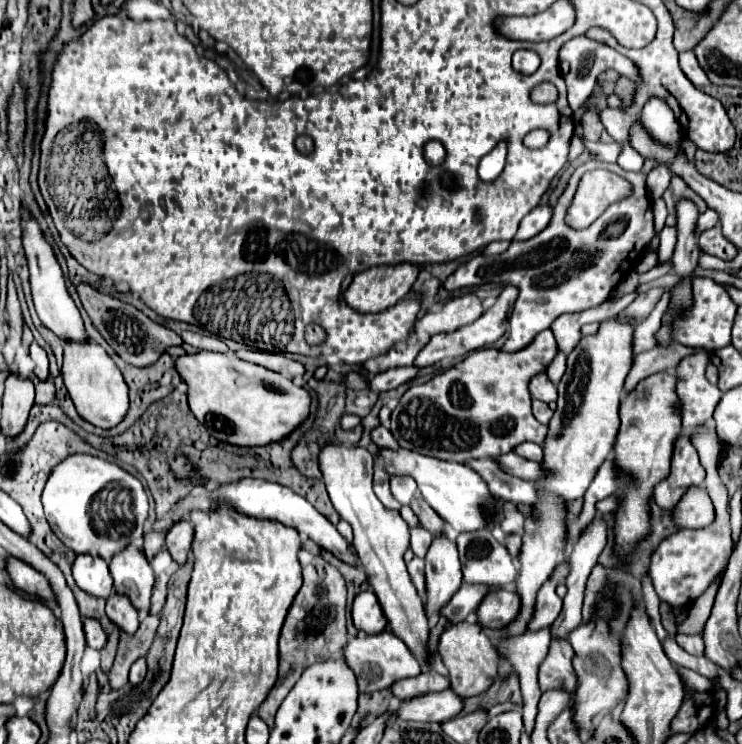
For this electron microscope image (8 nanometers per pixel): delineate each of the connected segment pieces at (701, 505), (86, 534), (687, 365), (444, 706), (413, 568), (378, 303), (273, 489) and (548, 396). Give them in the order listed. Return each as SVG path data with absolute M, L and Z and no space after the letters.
M690 488L690 494L672 511L674 523L682 528L704 528L714 522L714 506L704 488Z
M70 454L54 466L42 494L42 504L54 534L70 550L76 554L102 554L108 560L142 538L148 518L148 494L142 482L122 466L90 454Z
M701 351L684 358L676 374L682 374L678 394L682 394L682 434L690 434L698 424L708 422L720 402L722 392L705 377L708 352Z
M444 690L438 694L424 694L422 698L412 698L412 702L400 702L398 716L422 722L446 722L460 714L462 708L462 698L452 690Z
M414 556L414 558L408 562L408 572L410 572L410 578L412 578L418 594L422 596L422 594L424 594L424 588L426 588L426 580L424 580L424 560Z
M414 264L372 266L354 276L344 298L358 312L382 312L400 302L418 278Z
M244 478L244 480L238 480L234 484L226 484L226 486L220 486L212 492L206 492L206 490L200 490L200 492L194 492L190 494L188 498L182 500L182 504L174 510L176 512L176 520L180 520L182 514L186 512L192 512L194 506L198 506L198 510L210 510L210 506L216 506L218 502L230 502L236 510L240 510L242 514L248 514L248 516L256 516L256 518L270 518L270 520L278 520L282 522L284 526L290 526L294 528L296 532L300 534L306 534L310 540L314 540L320 548L332 552L338 560L350 564L350 566L360 566L360 560L354 552L350 552L350 544L344 540L344 536L336 530L334 524L330 524L328 518L324 518L308 500L304 500L302 496L294 494L290 488L286 486L280 486L280 484L274 484L274 482L266 482L266 480L256 480L256 478Z
M546 374L534 376L534 380L530 382L530 394L532 394L532 398L542 400L546 404L558 400L558 390L556 390L556 386L550 382L550 378Z

